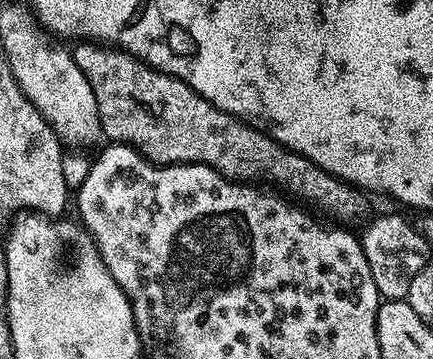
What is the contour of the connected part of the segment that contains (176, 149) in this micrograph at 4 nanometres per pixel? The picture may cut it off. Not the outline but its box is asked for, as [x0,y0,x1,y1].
[73,45,367,211]

